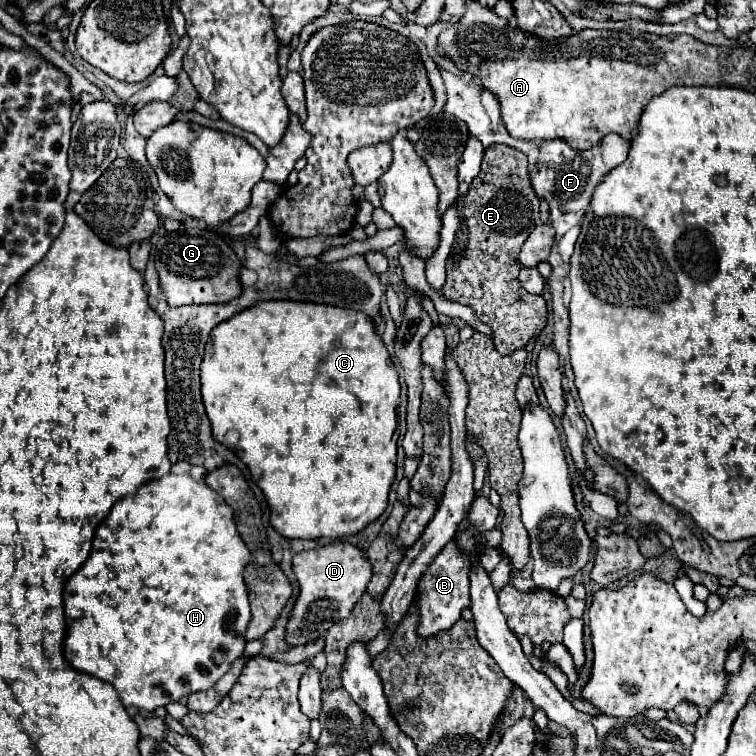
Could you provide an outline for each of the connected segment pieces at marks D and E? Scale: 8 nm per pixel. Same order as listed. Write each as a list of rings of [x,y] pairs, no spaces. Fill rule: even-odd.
[[[334,542],[318,550],[300,552],[292,558],[292,570],[300,584],[300,594],[286,624],[284,640],[288,646],[312,644],[322,638],[330,626],[348,618],[372,576],[370,562],[364,558],[362,550],[348,542]]]
[[[504,144],[486,148],[480,174],[470,184],[470,190],[458,198],[458,212],[466,218],[470,236],[462,260],[458,264],[450,264],[448,260],[448,278],[442,294],[448,300],[470,306],[492,328],[495,348],[503,356],[536,340],[546,326],[544,298],[528,294],[518,282],[518,272],[522,270],[518,252],[534,230],[538,204],[530,186],[526,156]]]

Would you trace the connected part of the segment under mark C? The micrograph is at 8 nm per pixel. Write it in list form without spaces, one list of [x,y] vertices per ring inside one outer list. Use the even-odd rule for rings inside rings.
[[[268,300],[258,302],[252,308],[238,312],[234,318],[216,326],[206,342],[206,352],[202,360],[202,402],[206,414],[212,422],[212,436],[226,444],[226,432],[236,430],[240,440],[232,446],[238,452],[238,458],[248,466],[252,480],[262,490],[270,506],[270,524],[284,538],[344,538],[362,532],[370,522],[374,522],[386,508],[388,490],[396,472],[397,443],[397,408],[400,404],[400,384],[398,372],[392,364],[392,358],[376,334],[374,324],[362,312],[344,310],[326,304],[306,304],[292,300]]]

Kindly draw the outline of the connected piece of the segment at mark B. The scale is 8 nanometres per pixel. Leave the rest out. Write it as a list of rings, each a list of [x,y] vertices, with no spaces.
[[[456,540],[448,542],[444,550],[430,562],[426,572],[422,574],[418,588],[416,588],[416,598],[414,604],[418,606],[420,612],[420,624],[418,624],[418,636],[430,638],[442,630],[448,630],[462,618],[462,610],[470,608],[470,558],[458,550]]]

